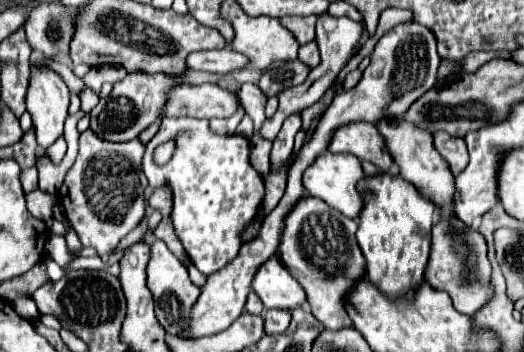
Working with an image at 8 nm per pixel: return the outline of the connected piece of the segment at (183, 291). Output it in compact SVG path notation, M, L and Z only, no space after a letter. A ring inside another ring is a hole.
M154 239L150 243L150 261L148 261L148 267L146 267L146 275L150 279L150 291L152 291L152 297L154 297L154 309L156 309L156 317L160 321L160 325L172 333L172 335L178 335L188 323L188 317L190 317L190 307L196 303L198 295L200 295L200 287L196 287L190 277L188 277L188 271L186 267L180 263L180 259L166 247L164 241L160 239Z

